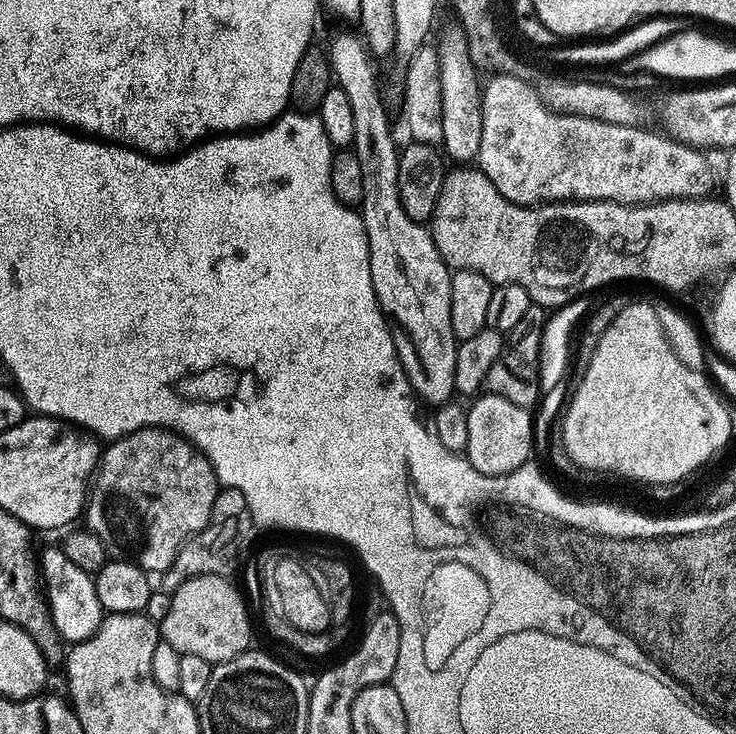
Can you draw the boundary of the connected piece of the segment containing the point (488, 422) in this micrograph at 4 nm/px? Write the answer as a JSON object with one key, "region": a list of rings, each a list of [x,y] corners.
{"region":[[[480,394],[467,405],[468,428],[470,429],[470,442],[466,449],[468,460],[475,468],[486,474],[510,474],[518,470],[523,464],[533,459],[533,413],[522,406],[514,406],[514,402],[506,402],[506,398]]]}

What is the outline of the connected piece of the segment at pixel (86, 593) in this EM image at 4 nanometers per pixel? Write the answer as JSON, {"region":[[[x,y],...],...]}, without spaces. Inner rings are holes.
{"region":[[[63,547],[48,548],[38,556],[38,576],[42,581],[42,595],[48,605],[48,612],[56,627],[56,633],[68,642],[85,640],[98,630],[102,609],[98,602],[95,579],[89,573],[78,570],[70,558],[66,558]]]}

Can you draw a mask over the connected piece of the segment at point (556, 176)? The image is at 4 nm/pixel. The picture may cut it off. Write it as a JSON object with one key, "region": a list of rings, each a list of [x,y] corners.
{"region":[[[496,74],[483,85],[480,94],[482,110],[482,146],[478,157],[480,171],[498,186],[510,202],[539,206],[545,202],[577,200],[613,200],[619,204],[655,204],[658,200],[704,198],[712,188],[712,168],[703,151],[691,144],[681,144],[671,135],[647,132],[647,127],[614,126],[585,116],[569,116],[545,103],[527,79]]]}

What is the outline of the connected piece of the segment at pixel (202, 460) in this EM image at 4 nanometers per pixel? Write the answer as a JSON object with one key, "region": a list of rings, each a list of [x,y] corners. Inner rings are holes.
{"region":[[[139,428],[137,432],[129,432],[113,440],[101,451],[100,463],[96,465],[95,473],[90,481],[90,491],[86,497],[86,520],[88,516],[87,531],[93,532],[102,542],[104,549],[108,551],[109,557],[118,560],[131,560],[133,564],[149,574],[162,574],[174,562],[176,555],[180,553],[182,547],[191,536],[207,528],[213,519],[212,511],[216,508],[216,488],[218,481],[210,462],[189,440],[176,435],[175,432],[167,428]]]}

